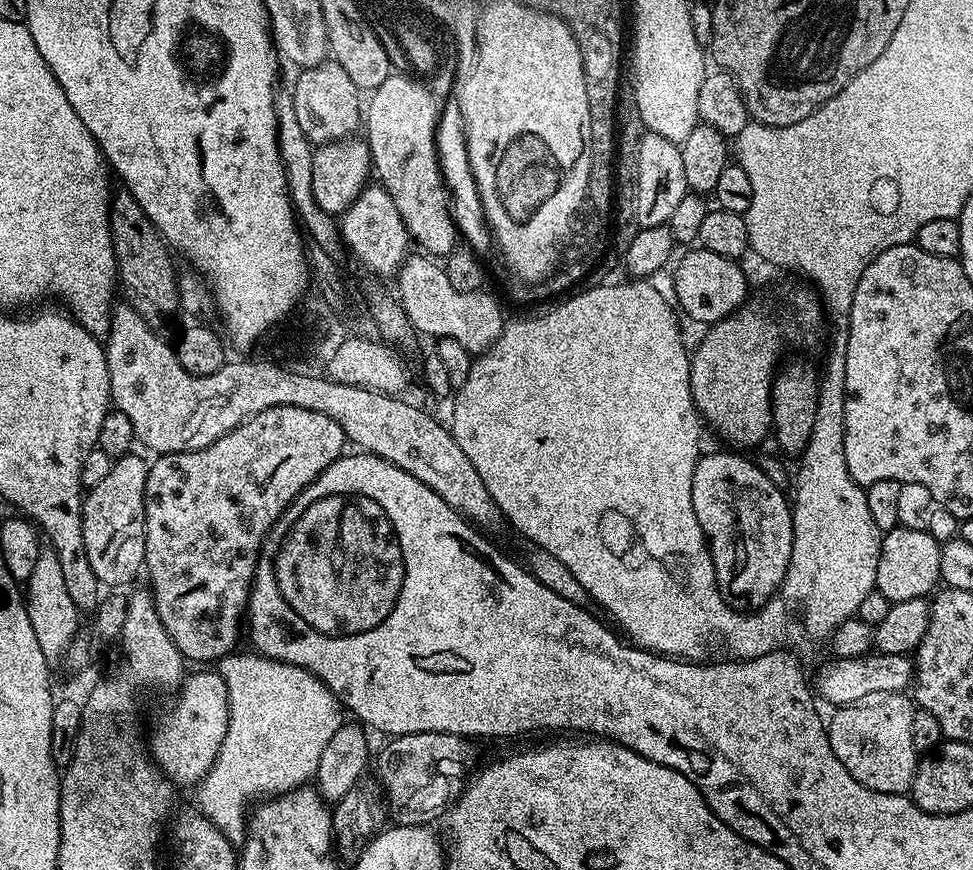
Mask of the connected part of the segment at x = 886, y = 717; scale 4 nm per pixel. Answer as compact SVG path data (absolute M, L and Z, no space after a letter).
M885 694L871 702L849 704L835 709L827 721L830 750L862 786L875 792L904 794L914 782L918 753L910 742L910 722L914 711L911 699L904 694Z

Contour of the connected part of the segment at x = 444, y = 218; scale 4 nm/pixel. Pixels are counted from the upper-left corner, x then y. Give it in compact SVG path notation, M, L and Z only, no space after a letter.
M393 74L382 82L371 93L372 101L366 104L366 128L368 124L368 149L372 155L375 179L394 198L394 206L398 206L398 214L402 214L402 222L406 226L409 237L417 249L423 250L429 257L446 258L458 244L456 222L452 218L452 202L448 187L440 173L440 163L436 153L436 122L438 119L438 100L424 84L411 80L408 76Z

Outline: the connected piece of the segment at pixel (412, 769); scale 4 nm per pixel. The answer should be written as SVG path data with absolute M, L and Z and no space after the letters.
M411 732L405 736L393 736L387 743L377 754L376 760L374 756L374 776L384 790L387 811L391 819L392 816L396 819L393 821L397 825L431 825L431 820L440 811L443 813L460 799L470 783L470 773L477 767L476 748L472 745L475 743L467 736L445 732Z

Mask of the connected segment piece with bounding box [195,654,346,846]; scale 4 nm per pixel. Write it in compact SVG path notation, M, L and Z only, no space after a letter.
M240 655L227 657L219 669L228 691L230 722L226 726L222 750L218 750L218 758L214 758L214 766L210 766L195 789L200 814L218 830L222 830L222 834L233 846L244 843L246 813L253 802L259 801L261 797L275 798L293 792L295 788L305 787L315 777L318 758L322 758L322 752L329 745L330 738L338 734L341 724L346 720L336 695L314 673L281 660L272 660L268 656Z

